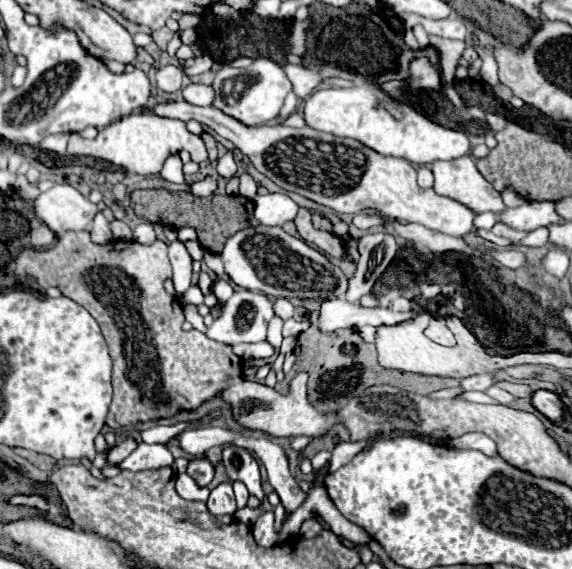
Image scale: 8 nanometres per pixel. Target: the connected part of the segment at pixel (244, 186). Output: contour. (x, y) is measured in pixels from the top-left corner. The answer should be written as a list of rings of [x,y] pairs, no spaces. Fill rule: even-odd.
[[[244,173],[240,177],[239,194],[244,198],[254,198],[256,196],[256,184],[255,180],[252,180],[252,176],[248,173]]]

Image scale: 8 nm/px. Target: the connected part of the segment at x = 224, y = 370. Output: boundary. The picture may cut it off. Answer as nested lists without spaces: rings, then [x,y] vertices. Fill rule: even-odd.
[[[66,232],[58,244],[50,250],[24,250],[16,258],[16,274],[18,276],[34,276],[42,290],[56,286],[60,292],[84,306],[92,318],[102,328],[102,334],[108,342],[110,358],[114,362],[112,368],[112,386],[114,400],[110,406],[110,414],[106,424],[116,430],[118,426],[132,426],[138,422],[172,418],[180,410],[196,410],[210,398],[220,398],[232,406],[234,420],[248,428],[260,430],[270,436],[320,436],[328,428],[328,416],[320,414],[306,400],[306,380],[308,374],[300,372],[292,380],[292,390],[288,394],[278,394],[274,388],[268,388],[260,382],[242,378],[242,360],[232,352],[228,344],[220,344],[210,340],[206,334],[188,334],[180,328],[184,318],[180,302],[164,290],[164,280],[172,276],[168,246],[156,240],[152,246],[138,244],[134,240],[122,242],[114,240],[104,246],[94,244],[88,232]]]

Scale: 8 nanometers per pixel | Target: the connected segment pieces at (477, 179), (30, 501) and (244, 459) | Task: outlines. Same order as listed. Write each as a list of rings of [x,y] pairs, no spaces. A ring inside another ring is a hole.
[[[470,154],[448,162],[434,162],[434,190],[440,196],[448,196],[472,212],[494,212],[506,210],[506,204],[498,190],[478,172],[476,162]]]
[[[14,496],[14,498],[10,498],[10,504],[30,506],[30,508],[42,510],[42,498],[40,498],[40,496]]]
[[[228,444],[222,450],[222,466],[226,470],[228,480],[240,480],[246,484],[248,492],[254,494],[258,500],[264,500],[264,492],[260,488],[260,470],[256,458],[236,444]]]

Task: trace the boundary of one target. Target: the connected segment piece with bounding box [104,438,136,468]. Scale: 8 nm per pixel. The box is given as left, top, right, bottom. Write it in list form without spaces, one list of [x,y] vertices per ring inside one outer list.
[[[126,438],[122,444],[118,444],[116,448],[112,448],[110,452],[108,452],[108,458],[106,458],[106,464],[104,464],[104,468],[110,468],[110,466],[118,466],[132,450],[136,448],[136,442],[134,442],[134,438]]]

